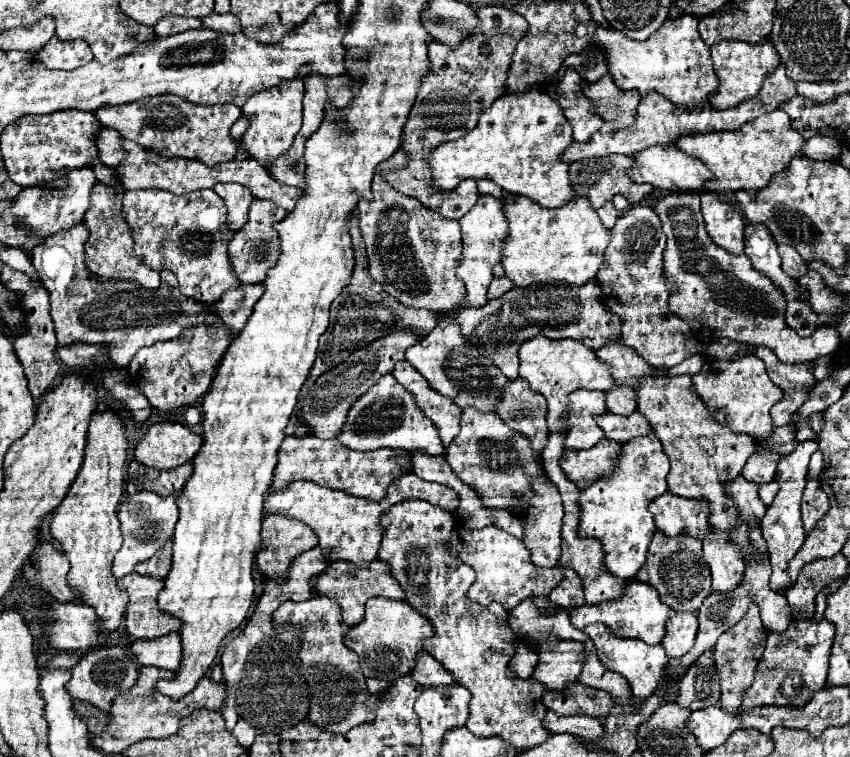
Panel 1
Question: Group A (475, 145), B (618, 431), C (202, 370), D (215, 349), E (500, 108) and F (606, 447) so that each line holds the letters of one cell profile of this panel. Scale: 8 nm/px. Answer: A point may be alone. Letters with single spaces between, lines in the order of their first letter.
A E
B
C D
F

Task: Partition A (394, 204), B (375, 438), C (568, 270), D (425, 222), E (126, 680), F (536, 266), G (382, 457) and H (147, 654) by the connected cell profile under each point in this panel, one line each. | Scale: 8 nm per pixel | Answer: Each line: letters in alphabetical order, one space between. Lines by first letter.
A D
B
C F
E
G
H

